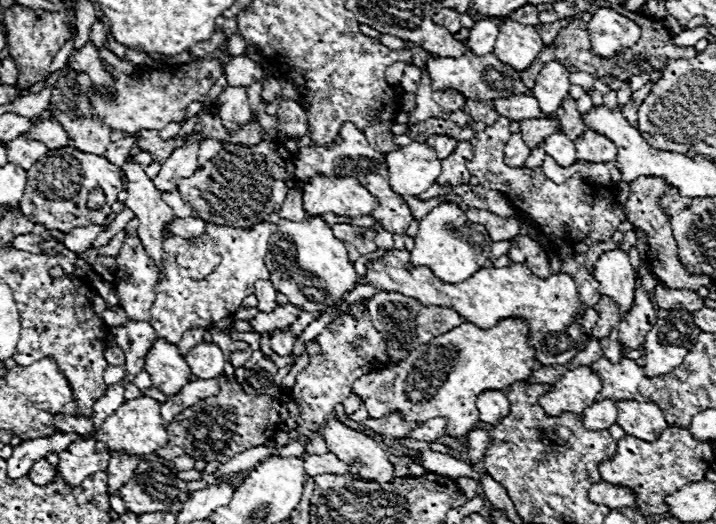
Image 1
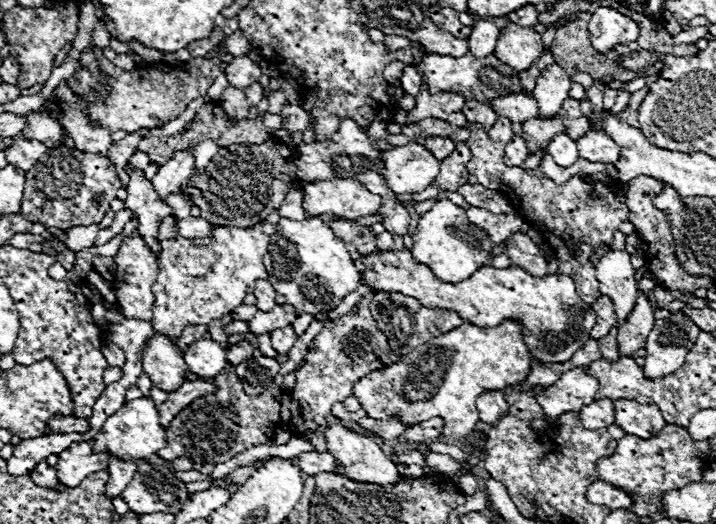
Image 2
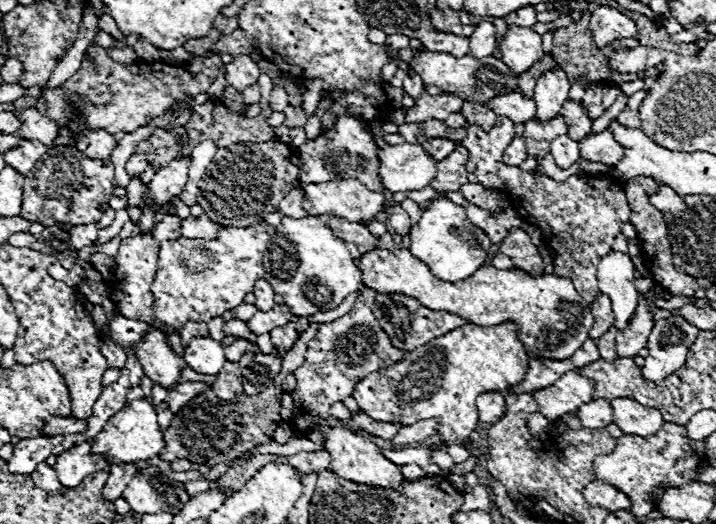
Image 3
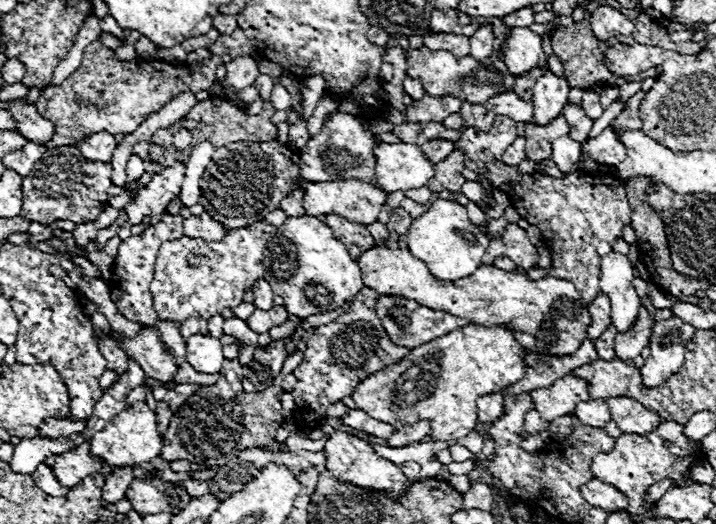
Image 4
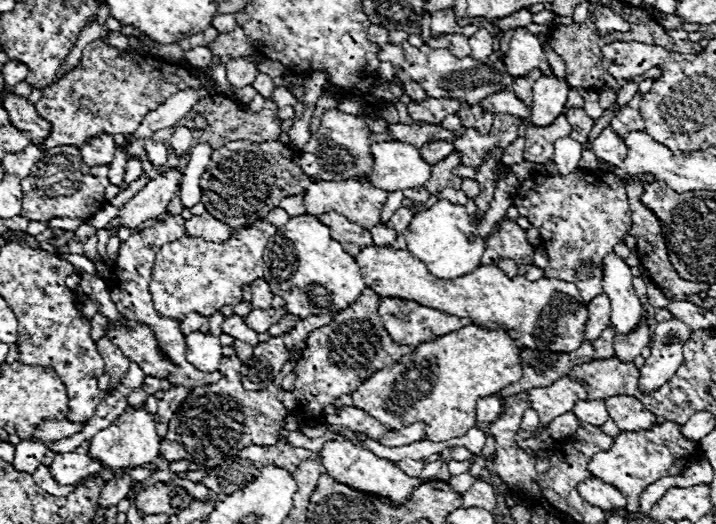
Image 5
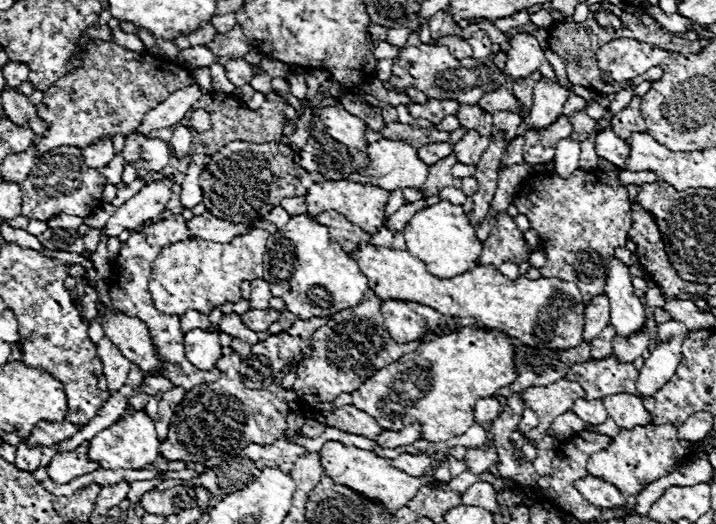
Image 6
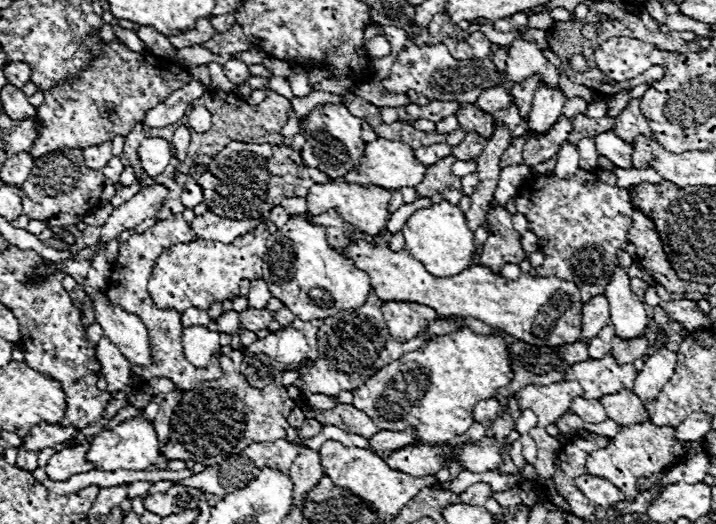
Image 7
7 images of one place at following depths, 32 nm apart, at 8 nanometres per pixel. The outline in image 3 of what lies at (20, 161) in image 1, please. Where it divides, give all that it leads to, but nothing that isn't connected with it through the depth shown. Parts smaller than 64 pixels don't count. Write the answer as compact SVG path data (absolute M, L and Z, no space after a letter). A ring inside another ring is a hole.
M22 140L20 146L8 150L4 154L4 160L8 166L12 166L14 170L20 170L20 174L28 174L28 170L32 170L32 166L40 160L40 156L48 150L48 146L36 142L36 140Z

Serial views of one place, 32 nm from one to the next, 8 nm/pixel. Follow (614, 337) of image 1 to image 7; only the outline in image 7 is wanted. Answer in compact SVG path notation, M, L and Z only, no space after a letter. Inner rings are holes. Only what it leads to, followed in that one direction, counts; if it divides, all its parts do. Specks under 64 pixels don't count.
M604 326L604 330L600 330L600 334L588 342L588 352L590 352L590 358L604 358L606 354L612 352L612 346L610 346L610 340L614 338L614 330L612 326Z

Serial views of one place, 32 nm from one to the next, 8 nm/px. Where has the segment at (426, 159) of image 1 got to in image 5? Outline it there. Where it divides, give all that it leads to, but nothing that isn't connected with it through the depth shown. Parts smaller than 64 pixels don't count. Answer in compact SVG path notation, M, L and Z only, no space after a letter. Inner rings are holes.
M376 142L372 146L372 158L374 158L374 170L370 182L374 186L380 186L386 192L394 190L406 190L406 188L420 188L430 178L430 164L420 156L420 150L412 144L404 142Z

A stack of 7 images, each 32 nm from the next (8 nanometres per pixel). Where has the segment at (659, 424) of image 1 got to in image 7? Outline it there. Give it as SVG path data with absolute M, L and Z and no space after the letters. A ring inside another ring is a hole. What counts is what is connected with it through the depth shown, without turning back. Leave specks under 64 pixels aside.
M620 390L616 394L600 398L608 418L612 418L618 426L632 426L632 424L642 424L650 416L642 404L642 400L628 390Z

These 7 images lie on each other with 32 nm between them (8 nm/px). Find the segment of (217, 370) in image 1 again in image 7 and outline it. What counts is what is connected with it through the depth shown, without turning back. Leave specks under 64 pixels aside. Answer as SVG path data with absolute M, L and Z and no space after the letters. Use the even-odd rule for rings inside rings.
M192 326L184 330L182 342L184 342L184 354L188 362L192 362L198 368L206 368L208 360L220 350L218 332L212 332L204 326Z

